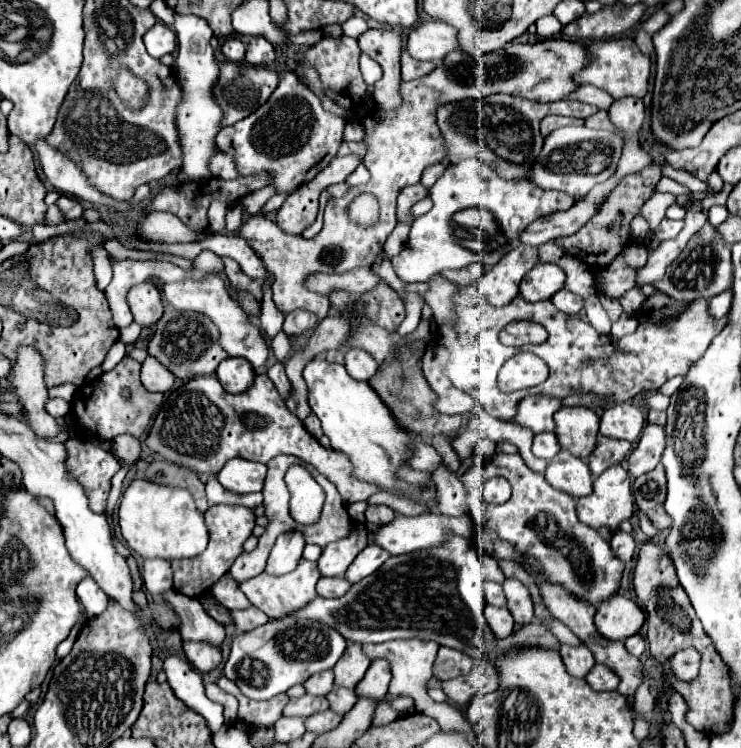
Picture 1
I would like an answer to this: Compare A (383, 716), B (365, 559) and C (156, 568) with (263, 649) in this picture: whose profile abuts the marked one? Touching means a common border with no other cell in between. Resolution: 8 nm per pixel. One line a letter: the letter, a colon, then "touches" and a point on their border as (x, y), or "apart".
A: apart
B: apart
C: apart

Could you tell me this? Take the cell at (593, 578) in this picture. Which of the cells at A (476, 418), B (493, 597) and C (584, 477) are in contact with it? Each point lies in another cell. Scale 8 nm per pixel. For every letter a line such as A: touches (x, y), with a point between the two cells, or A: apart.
A: touches (528, 466)
B: apart
C: touches (558, 488)

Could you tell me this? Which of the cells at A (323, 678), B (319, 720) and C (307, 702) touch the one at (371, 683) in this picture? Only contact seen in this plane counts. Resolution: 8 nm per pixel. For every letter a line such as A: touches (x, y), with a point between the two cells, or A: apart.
A: apart
B: apart
C: apart

